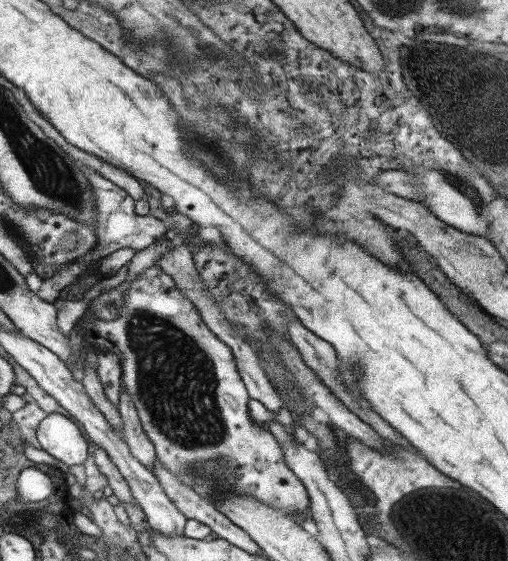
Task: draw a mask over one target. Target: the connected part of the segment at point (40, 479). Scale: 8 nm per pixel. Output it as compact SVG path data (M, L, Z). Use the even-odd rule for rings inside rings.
M23 469L17 479L17 499L23 503L43 501L53 493L53 481L49 475L37 469Z

